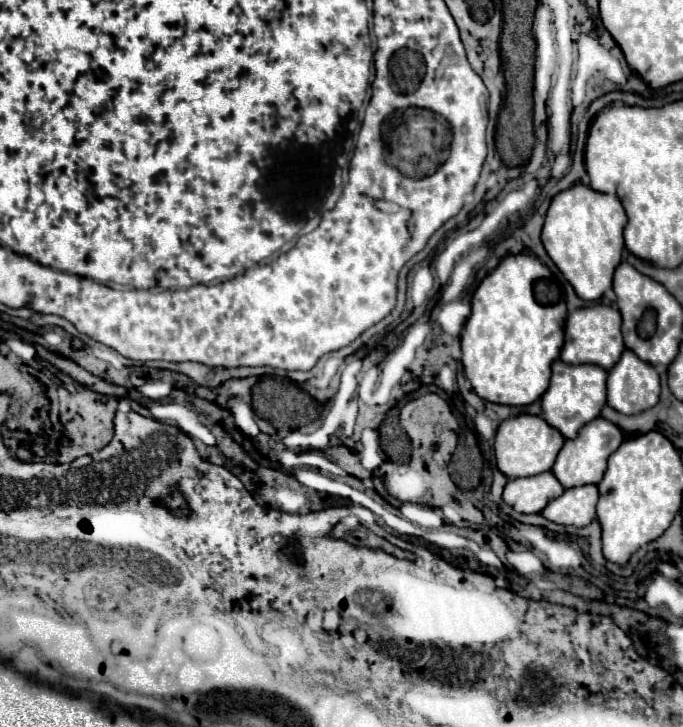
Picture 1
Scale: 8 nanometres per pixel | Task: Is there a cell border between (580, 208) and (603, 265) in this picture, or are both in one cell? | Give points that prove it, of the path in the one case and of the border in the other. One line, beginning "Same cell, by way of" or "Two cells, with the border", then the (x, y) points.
Same cell, by way of (588, 237)

